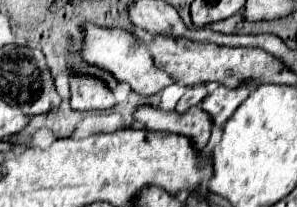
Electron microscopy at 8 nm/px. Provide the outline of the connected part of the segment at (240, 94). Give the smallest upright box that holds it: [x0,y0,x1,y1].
[200,85,254,127]

